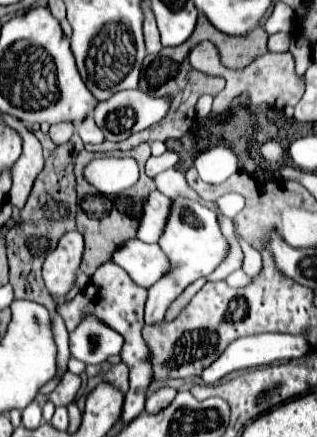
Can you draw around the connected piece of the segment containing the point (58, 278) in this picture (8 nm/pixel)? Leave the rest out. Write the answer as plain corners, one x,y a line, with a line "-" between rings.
77,230
65,232
53,252
43,262
43,280
51,294
65,296
75,282
75,270
79,268
83,254
83,236

